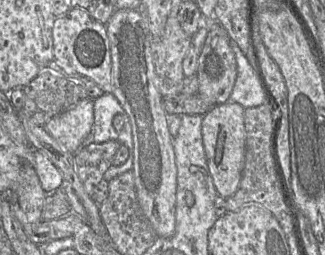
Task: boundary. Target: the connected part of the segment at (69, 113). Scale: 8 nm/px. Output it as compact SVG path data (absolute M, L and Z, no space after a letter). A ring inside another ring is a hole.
M87 98L50 119L44 128L63 148L75 154L90 137L93 126L94 100Z

